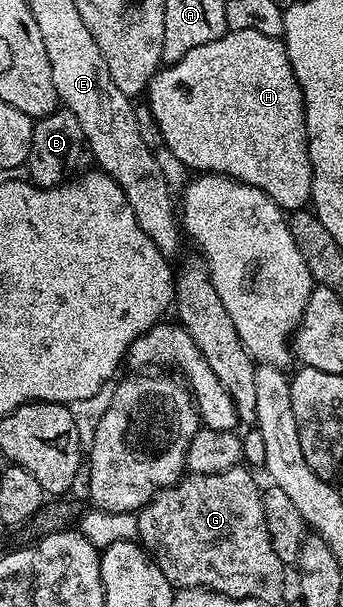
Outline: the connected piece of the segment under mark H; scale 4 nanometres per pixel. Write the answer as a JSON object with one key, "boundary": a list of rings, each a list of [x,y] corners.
{"boundary":[[[254,29],[228,31],[217,41],[209,41],[209,45],[197,45],[197,49],[189,49],[181,61],[164,66],[155,72],[145,92],[146,106],[151,108],[157,129],[161,129],[163,147],[172,151],[177,160],[195,173],[214,173],[228,175],[231,179],[241,181],[245,185],[253,185],[261,189],[284,212],[304,210],[311,201],[311,162],[307,152],[307,126],[305,125],[305,109],[303,108],[303,94],[299,88],[297,77],[293,73],[293,65],[289,61],[289,53],[282,38],[265,37],[265,33],[256,33]]]}

